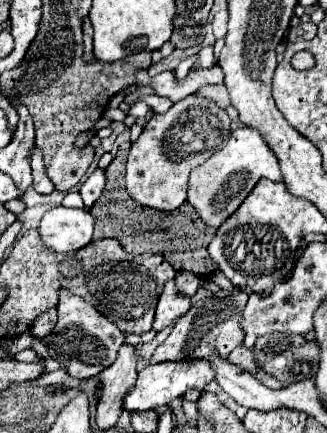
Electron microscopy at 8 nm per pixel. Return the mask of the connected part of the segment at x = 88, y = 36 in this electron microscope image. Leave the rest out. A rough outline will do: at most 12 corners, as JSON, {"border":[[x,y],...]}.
{"border":[[88,17],[82,21],[84,59],[92,57],[92,25]]}

